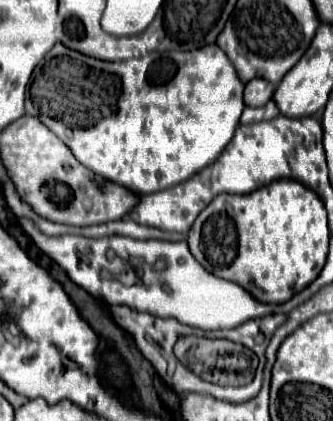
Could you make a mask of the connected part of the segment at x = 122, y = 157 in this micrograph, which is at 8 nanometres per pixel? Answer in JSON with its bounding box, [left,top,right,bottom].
[26,44,244,196]

